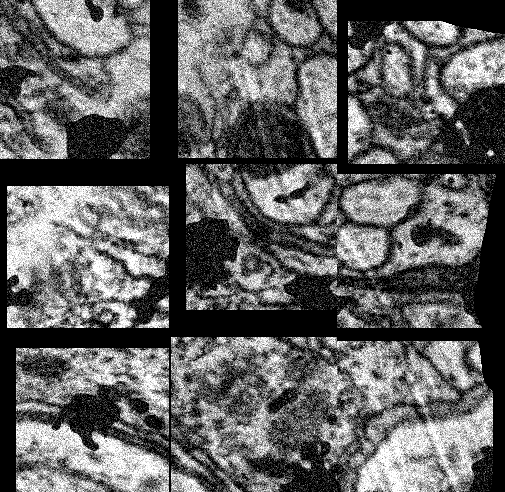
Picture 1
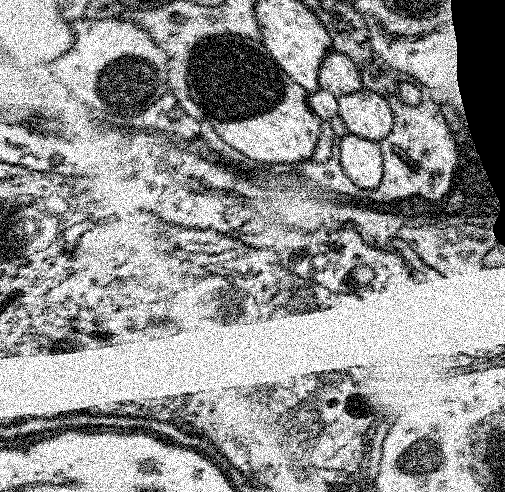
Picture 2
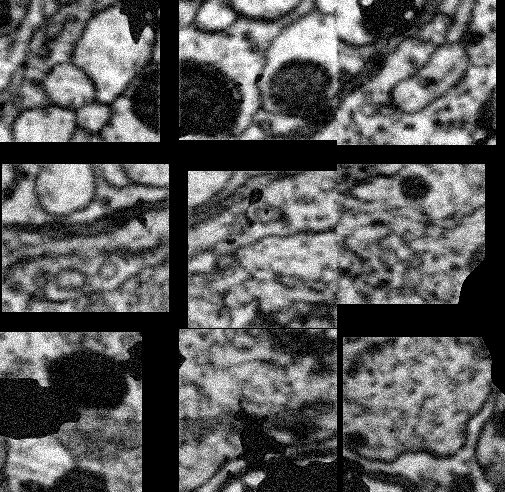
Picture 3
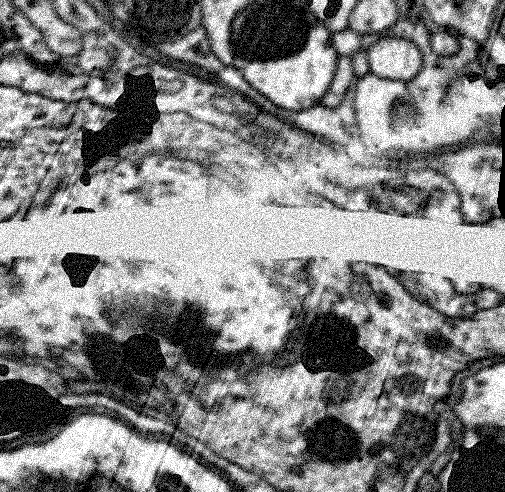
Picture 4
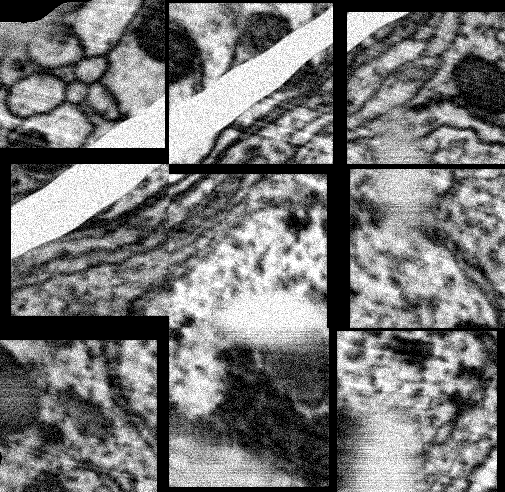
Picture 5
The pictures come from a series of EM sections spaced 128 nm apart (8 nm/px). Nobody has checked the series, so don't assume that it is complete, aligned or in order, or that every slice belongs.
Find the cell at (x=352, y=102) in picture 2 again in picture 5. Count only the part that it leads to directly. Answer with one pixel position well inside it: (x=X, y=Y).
(x=35, y=95)

